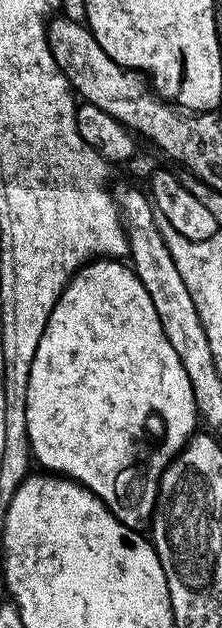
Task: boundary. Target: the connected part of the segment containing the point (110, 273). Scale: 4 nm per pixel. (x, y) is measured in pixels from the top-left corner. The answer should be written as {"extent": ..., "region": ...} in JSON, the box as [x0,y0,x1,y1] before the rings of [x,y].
{"extent":[26,259,200,531],"region":[[[91,259],[70,278],[56,307],[52,307],[52,315],[48,315],[48,327],[44,335],[40,335],[40,347],[36,347],[36,359],[32,359],[32,375],[28,375],[26,414],[30,452],[33,460],[37,464],[38,461],[42,464],[39,466],[45,472],[80,482],[85,489],[92,491],[109,507],[112,515],[120,519],[120,523],[139,531],[149,526],[150,519],[154,515],[154,504],[158,498],[158,481],[170,462],[174,460],[174,456],[194,436],[199,428],[200,418],[196,399],[192,395],[192,383],[188,383],[188,374],[184,371],[184,363],[180,363],[172,343],[168,343],[168,335],[164,335],[164,327],[160,327],[160,315],[156,315],[156,307],[152,307],[152,299],[148,291],[144,291],[144,283],[140,283],[140,279],[129,264],[118,259]]]}

